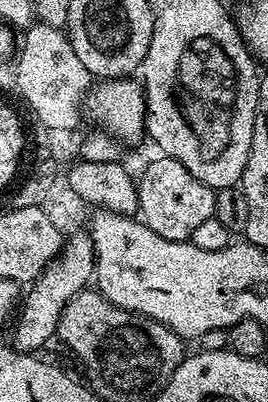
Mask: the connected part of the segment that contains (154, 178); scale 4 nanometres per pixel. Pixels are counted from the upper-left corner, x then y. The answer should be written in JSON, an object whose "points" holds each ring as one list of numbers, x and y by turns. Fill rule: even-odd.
{"points":[[156,156,156,161,151,161,143,169,143,174,138,174,139,211,138,220,143,222,149,231,161,235,161,239,170,241,190,242,193,230,199,224,205,223,215,215,215,190,211,189,201,179,189,175,177,159]]}

